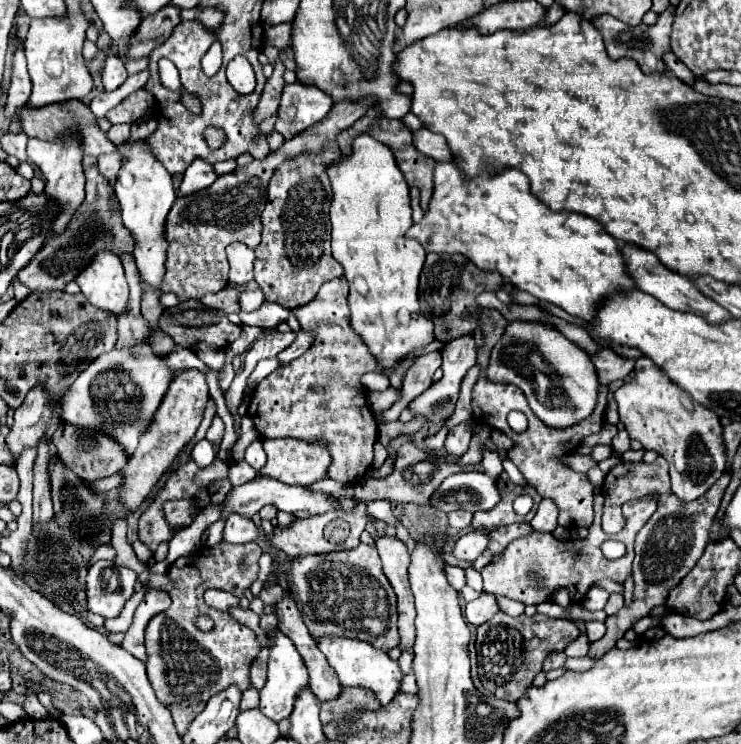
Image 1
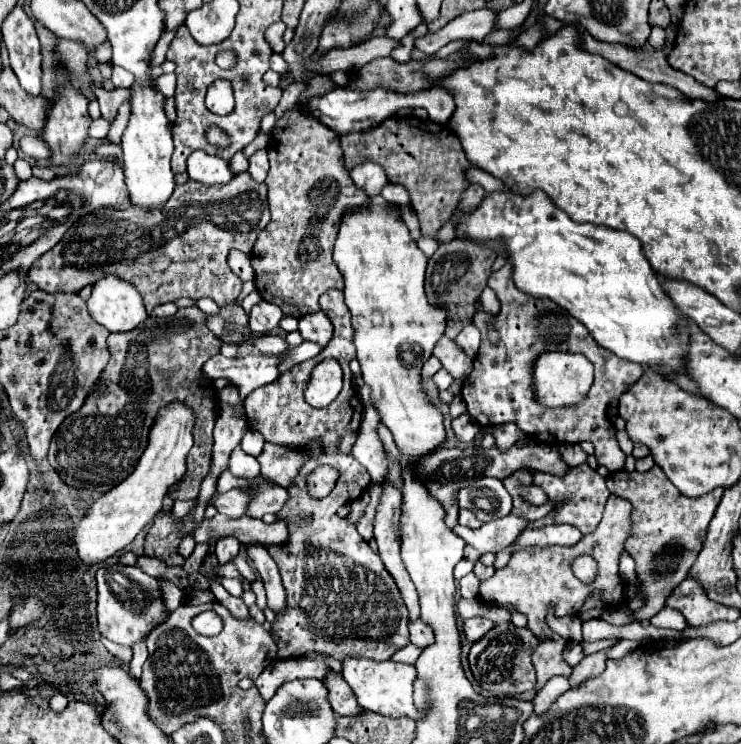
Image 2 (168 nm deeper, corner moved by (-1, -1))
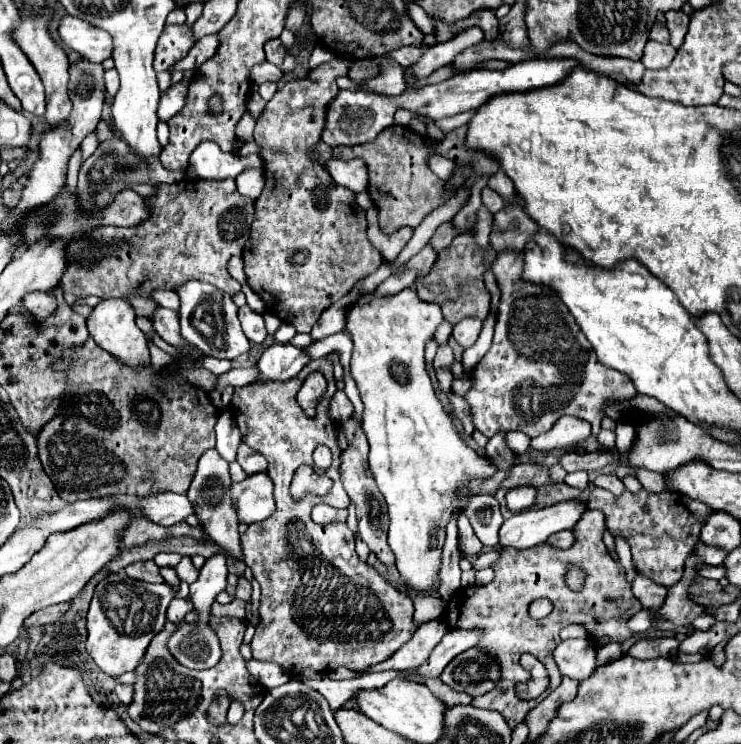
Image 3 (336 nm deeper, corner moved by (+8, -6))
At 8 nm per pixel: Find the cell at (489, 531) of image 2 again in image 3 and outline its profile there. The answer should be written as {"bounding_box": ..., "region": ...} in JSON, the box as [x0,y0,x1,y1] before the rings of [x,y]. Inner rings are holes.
{"bounding_box":[499,498,587,548],"region":[[[571,498],[561,500],[559,504],[549,508],[519,512],[513,518],[505,520],[505,524],[501,526],[499,544],[511,548],[531,548],[543,544],[551,534],[573,528],[585,510],[587,500]]]}

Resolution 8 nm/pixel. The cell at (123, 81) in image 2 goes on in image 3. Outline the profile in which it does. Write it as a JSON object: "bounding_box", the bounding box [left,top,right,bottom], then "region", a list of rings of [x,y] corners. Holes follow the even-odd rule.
{"bounding_box":[105,68,119,96],"region":[[[115,68],[105,72],[105,82],[107,82],[107,92],[109,92],[109,96],[115,96],[117,90],[119,90],[119,74],[117,74]]]}

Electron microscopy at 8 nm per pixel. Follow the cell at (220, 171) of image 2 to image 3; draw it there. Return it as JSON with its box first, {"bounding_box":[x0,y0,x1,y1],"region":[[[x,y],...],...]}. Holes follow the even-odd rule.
{"bounding_box":[191,140,263,180],"region":[[[209,140],[201,142],[191,154],[191,170],[195,170],[203,180],[237,178],[249,168],[263,170],[263,156],[241,156],[239,152],[223,152],[215,142]]]}

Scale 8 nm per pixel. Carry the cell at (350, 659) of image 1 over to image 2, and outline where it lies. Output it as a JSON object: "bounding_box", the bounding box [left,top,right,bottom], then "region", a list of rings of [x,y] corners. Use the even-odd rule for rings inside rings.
{"bounding_box":[342,655,420,719],"region":[[[350,655],[350,657],[342,659],[342,677],[350,685],[350,689],[354,691],[358,705],[362,709],[378,711],[388,717],[396,717],[396,715],[408,715],[412,719],[420,717],[420,711],[414,707],[414,699],[412,699],[414,677],[416,677],[414,665],[396,663],[392,659],[376,661],[376,659]]]}

